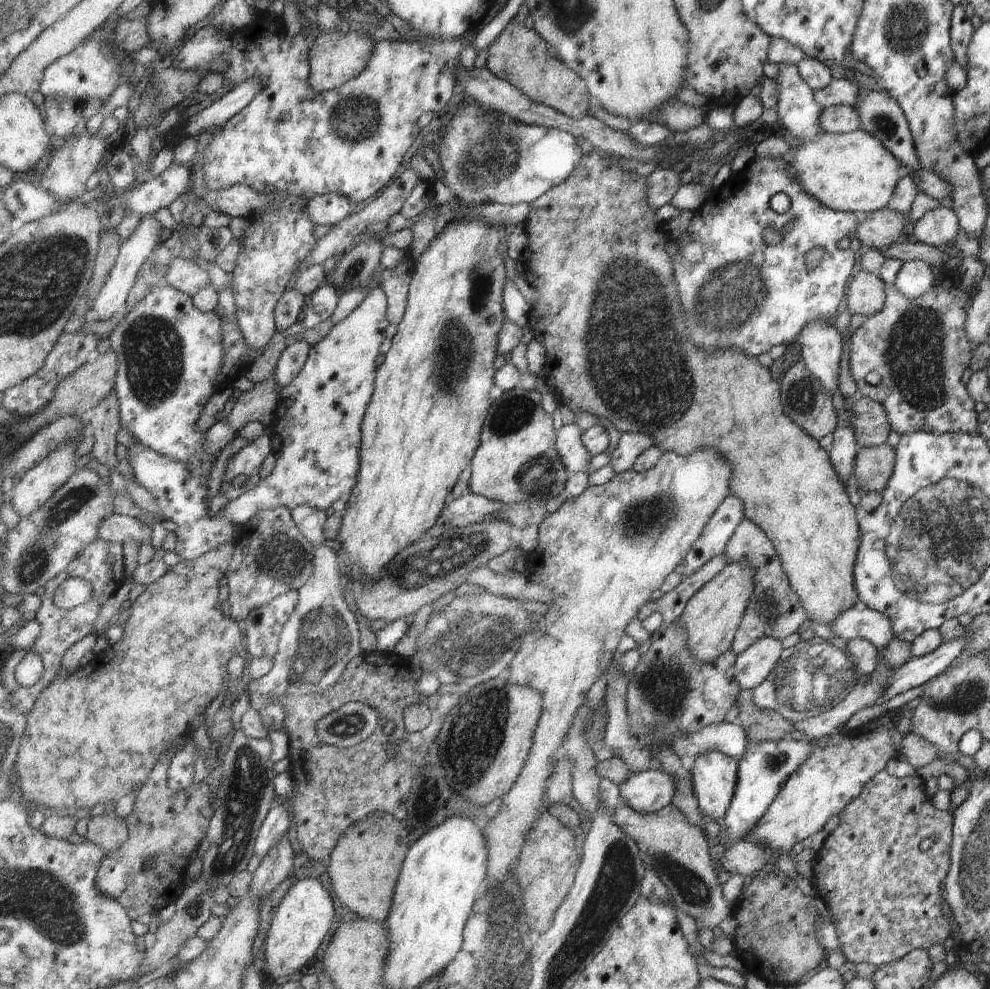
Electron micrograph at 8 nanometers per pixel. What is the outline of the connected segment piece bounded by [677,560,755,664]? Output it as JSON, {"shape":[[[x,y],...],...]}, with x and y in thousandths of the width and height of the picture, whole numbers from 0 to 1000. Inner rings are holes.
{"shape":[[[735,566],[730,576],[702,598],[684,629],[694,637],[694,653],[706,671],[716,671],[737,656],[748,623],[752,623],[753,613],[756,613],[757,603],[762,597],[761,576],[755,570]]]}

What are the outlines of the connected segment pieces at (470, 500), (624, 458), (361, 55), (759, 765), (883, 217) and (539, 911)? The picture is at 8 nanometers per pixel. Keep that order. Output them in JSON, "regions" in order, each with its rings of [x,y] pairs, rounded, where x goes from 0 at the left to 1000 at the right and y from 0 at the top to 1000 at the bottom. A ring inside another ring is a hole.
{"regions":[[[[476,497],[474,502],[468,502],[453,510],[444,522],[443,529],[446,528],[454,534],[484,530],[492,524],[499,524],[502,520],[500,516],[508,512],[511,512],[510,508]]],[[[642,437],[627,439],[623,453],[616,459],[616,471],[621,479],[629,479],[641,473],[643,464],[655,454],[662,450],[658,441]]],[[[348,29],[322,33],[316,49],[312,50],[314,87],[320,93],[334,93],[346,85],[351,85],[357,79],[363,77],[371,69],[371,61],[379,52],[379,43],[372,32],[349,32]]],[[[792,745],[789,748],[755,750],[751,764],[744,766],[743,769],[744,788],[740,797],[740,817],[736,817],[736,825],[730,825],[725,833],[733,840],[735,852],[748,850],[751,845],[757,842],[761,835],[764,835],[765,829],[773,823],[775,815],[787,803],[790,791],[795,789],[797,783],[805,775],[813,770],[817,762],[819,762],[819,750],[813,745],[808,748]]],[[[900,210],[873,215],[866,225],[862,239],[863,248],[872,247],[877,251],[890,252],[912,243],[912,231],[916,226],[910,214]]],[[[548,819],[540,837],[528,855],[522,876],[522,888],[528,898],[528,919],[537,939],[547,945],[559,936],[562,922],[568,915],[582,892],[587,871],[581,843],[563,829],[557,821]]]]}

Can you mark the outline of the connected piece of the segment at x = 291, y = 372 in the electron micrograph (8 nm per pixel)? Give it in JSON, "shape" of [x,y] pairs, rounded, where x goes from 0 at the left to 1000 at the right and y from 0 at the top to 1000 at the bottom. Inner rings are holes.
{"shape":[[[306,341],[291,349],[281,363],[276,380],[280,384],[281,394],[292,390],[306,374],[313,359],[314,349]]]}

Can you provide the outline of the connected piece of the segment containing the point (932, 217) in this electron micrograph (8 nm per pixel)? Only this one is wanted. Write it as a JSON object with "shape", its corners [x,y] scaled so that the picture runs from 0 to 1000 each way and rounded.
{"shape":[[[945,209],[922,224],[922,237],[928,246],[942,249],[961,249],[967,237],[967,219],[957,209]]]}

